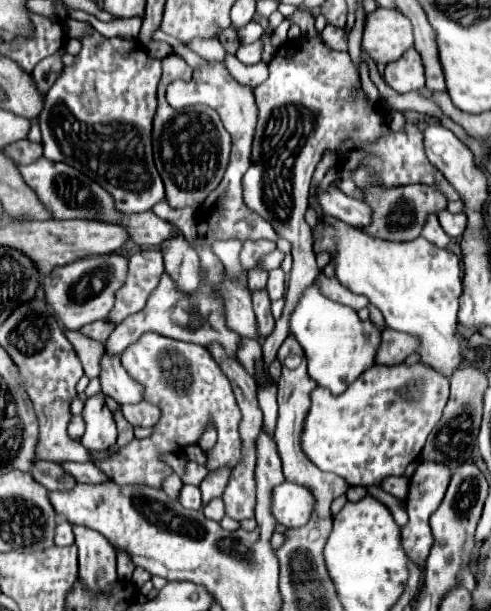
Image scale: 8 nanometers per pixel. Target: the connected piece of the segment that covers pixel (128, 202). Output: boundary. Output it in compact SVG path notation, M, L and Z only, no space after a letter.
M95 29L79 39L81 51L71 67L65 67L53 87L47 91L43 101L43 111L37 121L43 135L43 155L51 161L61 161L71 165L93 181L97 181L115 201L119 213L145 213L153 205L165 201L165 187L155 169L151 153L151 121L157 109L155 93L161 79L161 61L149 57L141 43L121 37L103 37Z

